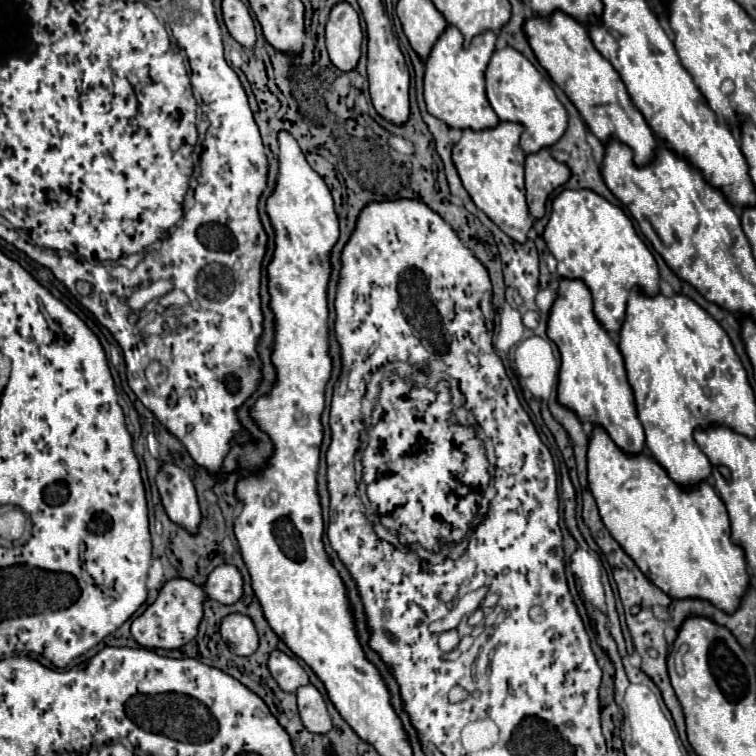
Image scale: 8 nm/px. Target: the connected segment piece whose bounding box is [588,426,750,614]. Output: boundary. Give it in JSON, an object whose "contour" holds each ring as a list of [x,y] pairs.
{"contour":[[[600,426],[594,428],[588,448],[588,482],[608,532],[654,586],[674,600],[708,600],[726,614],[732,614],[738,608],[740,598],[750,586],[750,576],[746,572],[742,548],[730,540],[730,520],[726,516],[726,506],[708,482],[702,482],[698,488],[684,492],[670,480],[666,470],[654,458],[646,454],[626,456]]]}

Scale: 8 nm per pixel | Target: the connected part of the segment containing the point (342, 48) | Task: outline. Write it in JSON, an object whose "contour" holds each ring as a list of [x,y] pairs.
{"contour":[[[338,2],[328,14],[326,48],[330,60],[342,72],[354,70],[360,58],[362,30],[356,10],[348,2]]]}

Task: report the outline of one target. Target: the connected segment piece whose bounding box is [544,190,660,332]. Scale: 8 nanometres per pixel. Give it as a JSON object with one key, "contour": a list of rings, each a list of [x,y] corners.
{"contour":[[[564,190],[552,200],[552,216],[544,230],[544,240],[548,244],[548,250],[558,262],[558,276],[568,280],[582,280],[594,298],[594,316],[600,322],[600,326],[606,332],[618,332],[624,322],[624,310],[626,300],[632,292],[632,288],[640,288],[644,296],[656,296],[660,292],[660,276],[658,266],[652,256],[652,252],[646,248],[646,244],[638,238],[630,218],[624,214],[622,208],[610,204],[602,196],[590,192],[590,190]]]}

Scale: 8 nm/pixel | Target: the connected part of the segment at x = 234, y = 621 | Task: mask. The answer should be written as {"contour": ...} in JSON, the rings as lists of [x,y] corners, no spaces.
{"contour":[[[228,614],[220,622],[222,640],[236,656],[250,656],[258,648],[258,634],[254,622],[244,614]]]}

